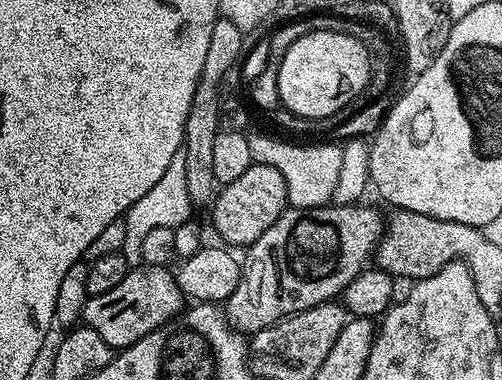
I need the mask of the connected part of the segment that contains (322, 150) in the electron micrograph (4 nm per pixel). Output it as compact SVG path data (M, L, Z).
M265 135L249 137L252 162L267 164L277 169L285 179L288 204L293 207L311 208L326 206L333 198L340 177L343 148L340 144L313 143L299 145L282 142Z

